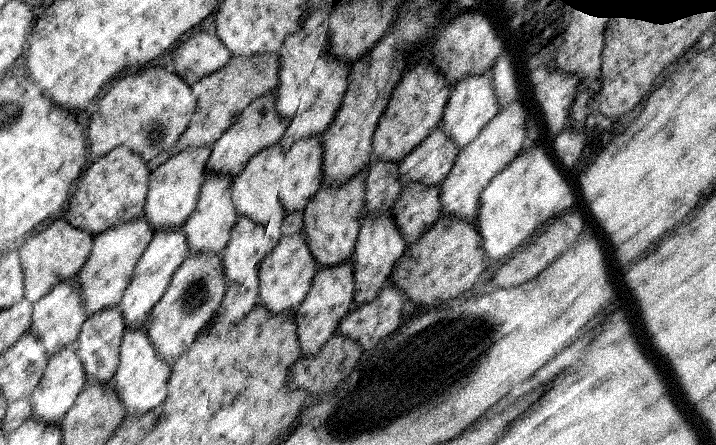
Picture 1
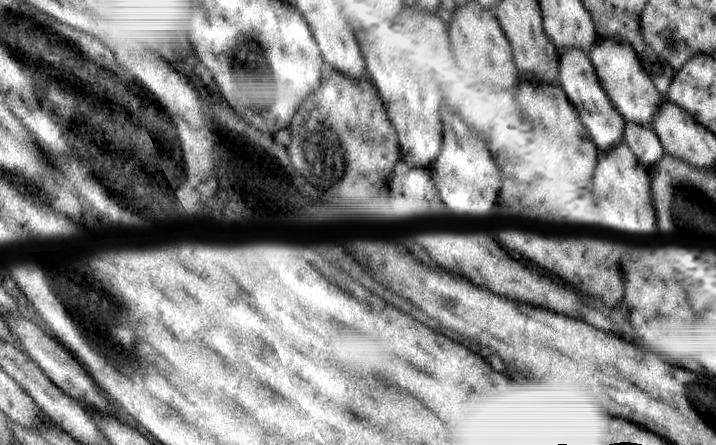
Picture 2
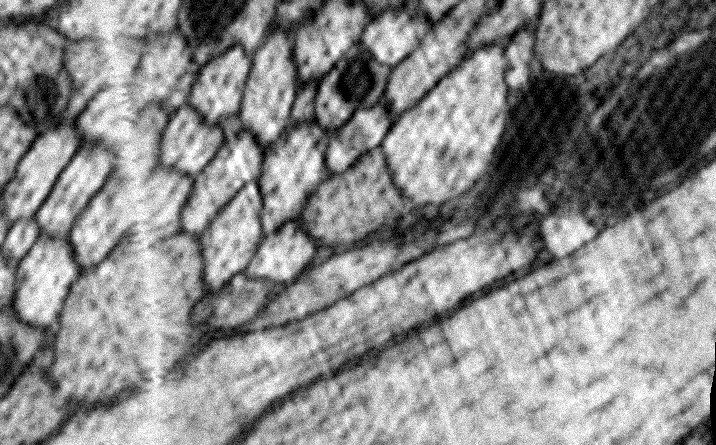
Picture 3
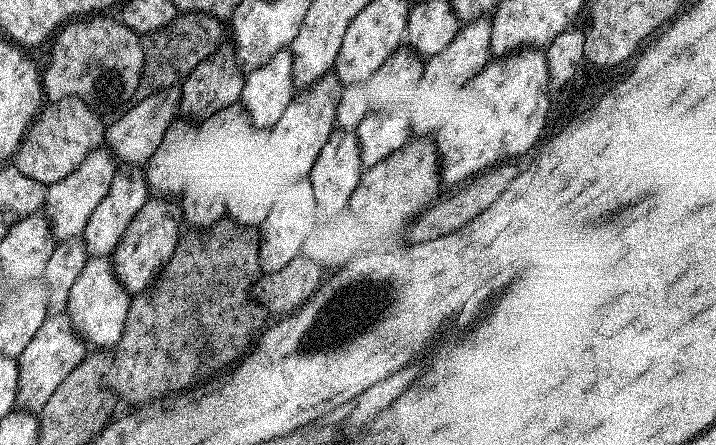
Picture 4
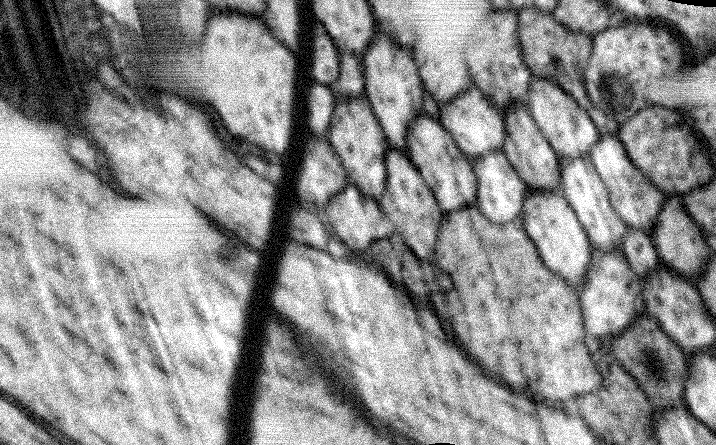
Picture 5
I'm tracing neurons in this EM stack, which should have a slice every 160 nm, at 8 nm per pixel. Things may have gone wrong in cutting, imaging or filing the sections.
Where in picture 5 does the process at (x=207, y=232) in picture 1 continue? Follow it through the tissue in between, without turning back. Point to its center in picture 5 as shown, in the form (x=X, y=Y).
(x=534, y=159)

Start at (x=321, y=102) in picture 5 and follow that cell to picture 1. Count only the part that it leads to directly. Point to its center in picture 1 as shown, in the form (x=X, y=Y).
(x=417, y=205)

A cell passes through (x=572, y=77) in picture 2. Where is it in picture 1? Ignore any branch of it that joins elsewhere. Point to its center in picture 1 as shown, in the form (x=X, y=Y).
(x=160, y=259)

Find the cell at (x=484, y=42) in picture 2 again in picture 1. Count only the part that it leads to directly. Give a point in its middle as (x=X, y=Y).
(x=261, y=191)

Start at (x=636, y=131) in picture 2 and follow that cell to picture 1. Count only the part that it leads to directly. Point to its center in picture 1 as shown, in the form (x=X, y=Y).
(x=97, y=345)

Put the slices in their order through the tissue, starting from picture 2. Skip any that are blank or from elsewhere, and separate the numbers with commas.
2, 3, 5, 4, 1

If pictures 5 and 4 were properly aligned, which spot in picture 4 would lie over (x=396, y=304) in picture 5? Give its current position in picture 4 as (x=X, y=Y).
(x=302, y=304)

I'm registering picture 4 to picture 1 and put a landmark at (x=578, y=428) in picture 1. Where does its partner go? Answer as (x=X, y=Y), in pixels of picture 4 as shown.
(x=507, y=403)

